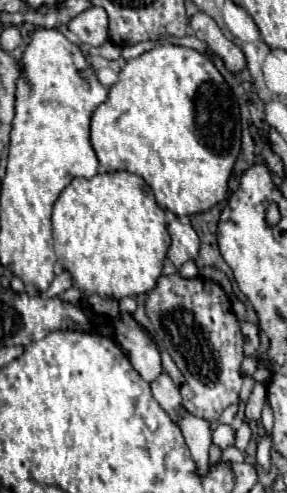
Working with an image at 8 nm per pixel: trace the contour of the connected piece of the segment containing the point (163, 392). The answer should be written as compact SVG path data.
M160 374L152 384L152 396L158 400L158 404L172 416L172 420L178 420L178 408L182 406L182 398L174 382L170 380L168 374Z

